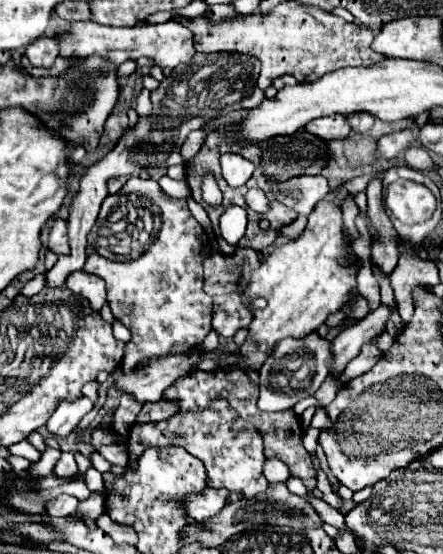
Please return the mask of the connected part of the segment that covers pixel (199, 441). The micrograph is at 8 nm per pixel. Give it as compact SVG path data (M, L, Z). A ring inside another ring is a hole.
M215 400L203 412L179 412L165 422L149 422L149 424L135 424L129 432L129 460L135 462L137 456L147 446L183 446L187 452L197 456L207 468L207 482L213 488L227 488L230 496L227 504L239 498L254 498L259 492L265 492L269 486L263 476L263 440L261 434L245 420L233 412L227 402ZM161 430L177 430L175 436L165 436Z

